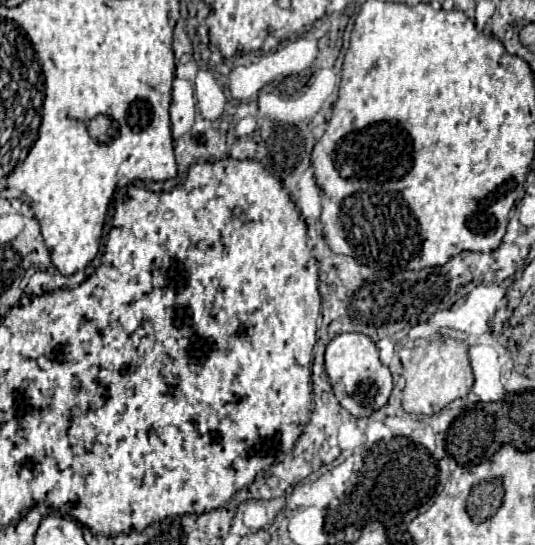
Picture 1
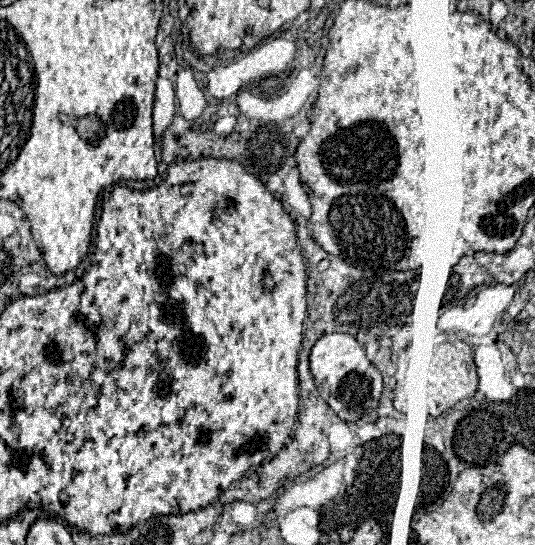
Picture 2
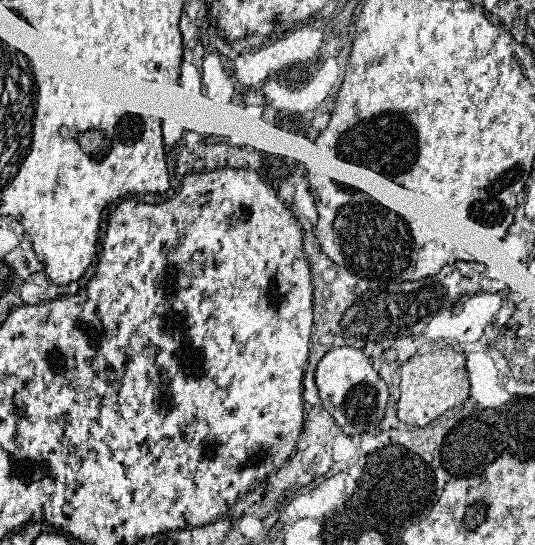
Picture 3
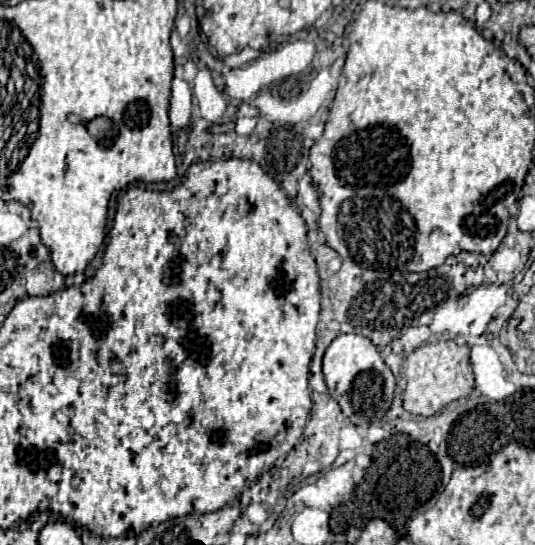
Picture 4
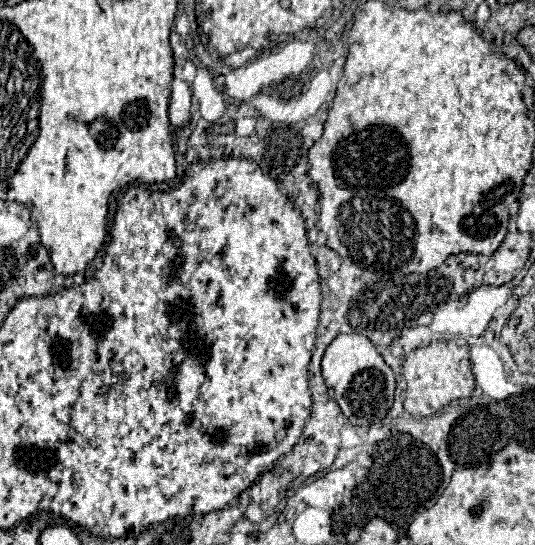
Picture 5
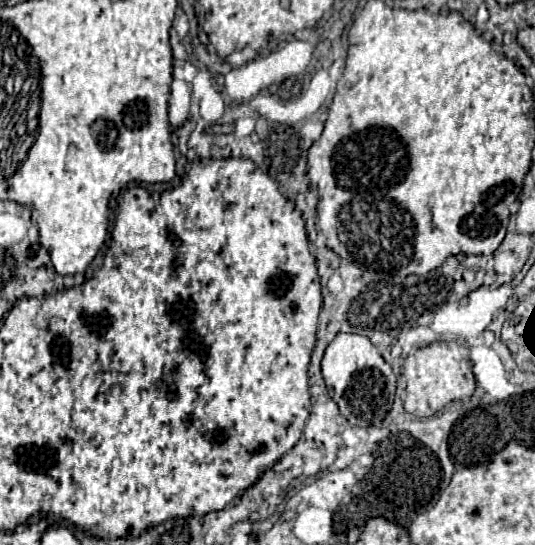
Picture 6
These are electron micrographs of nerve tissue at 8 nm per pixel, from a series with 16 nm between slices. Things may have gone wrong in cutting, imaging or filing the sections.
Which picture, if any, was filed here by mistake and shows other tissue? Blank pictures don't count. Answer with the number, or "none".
none

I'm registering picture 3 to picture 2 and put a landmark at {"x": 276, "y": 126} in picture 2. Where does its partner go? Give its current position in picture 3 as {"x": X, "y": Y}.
{"x": 299, "y": 117}

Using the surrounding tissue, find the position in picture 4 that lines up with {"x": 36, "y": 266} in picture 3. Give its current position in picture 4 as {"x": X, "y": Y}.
{"x": 43, "y": 254}

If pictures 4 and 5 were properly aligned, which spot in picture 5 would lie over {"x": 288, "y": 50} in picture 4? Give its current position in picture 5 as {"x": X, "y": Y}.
{"x": 288, "y": 50}

